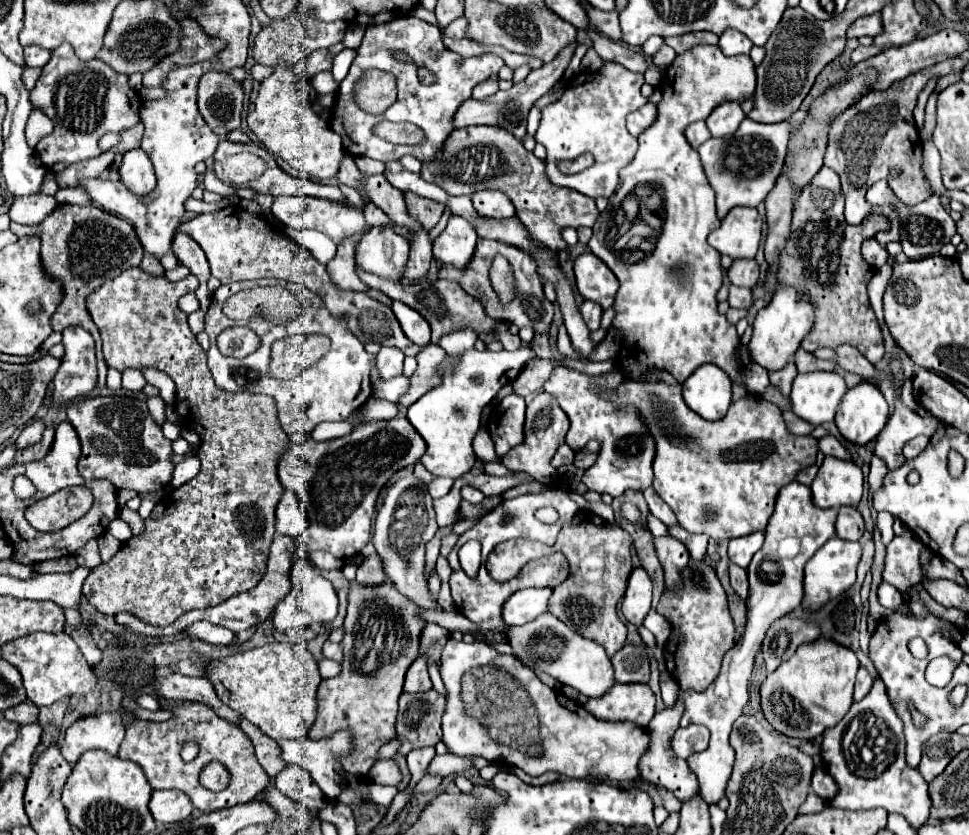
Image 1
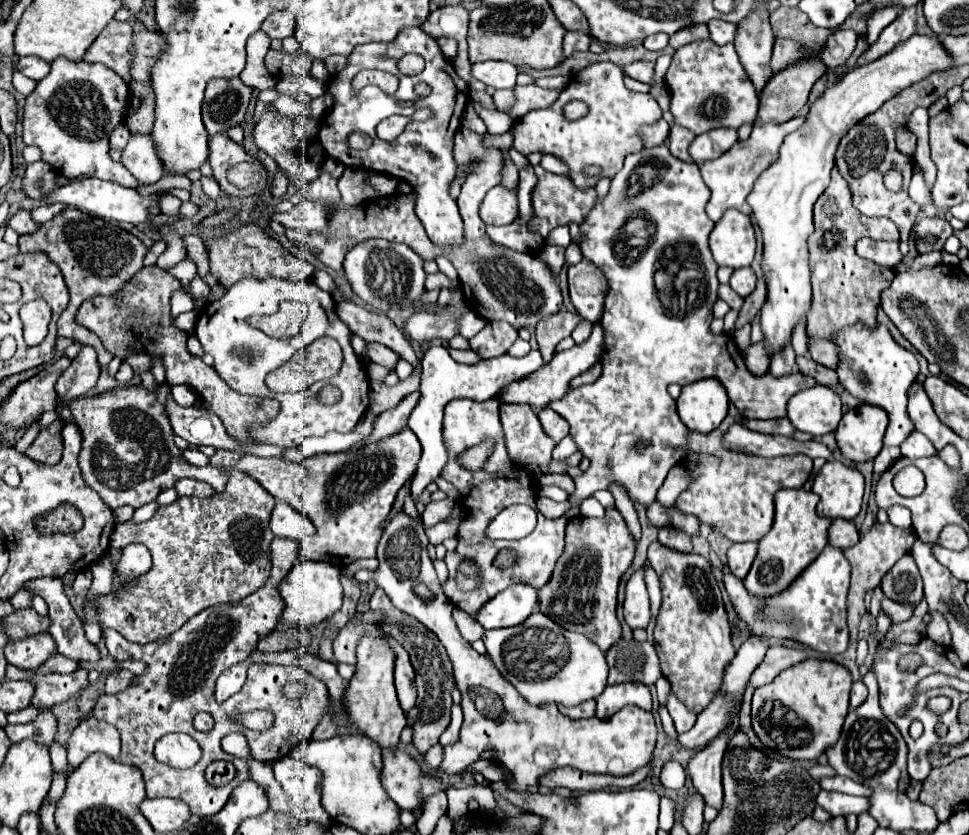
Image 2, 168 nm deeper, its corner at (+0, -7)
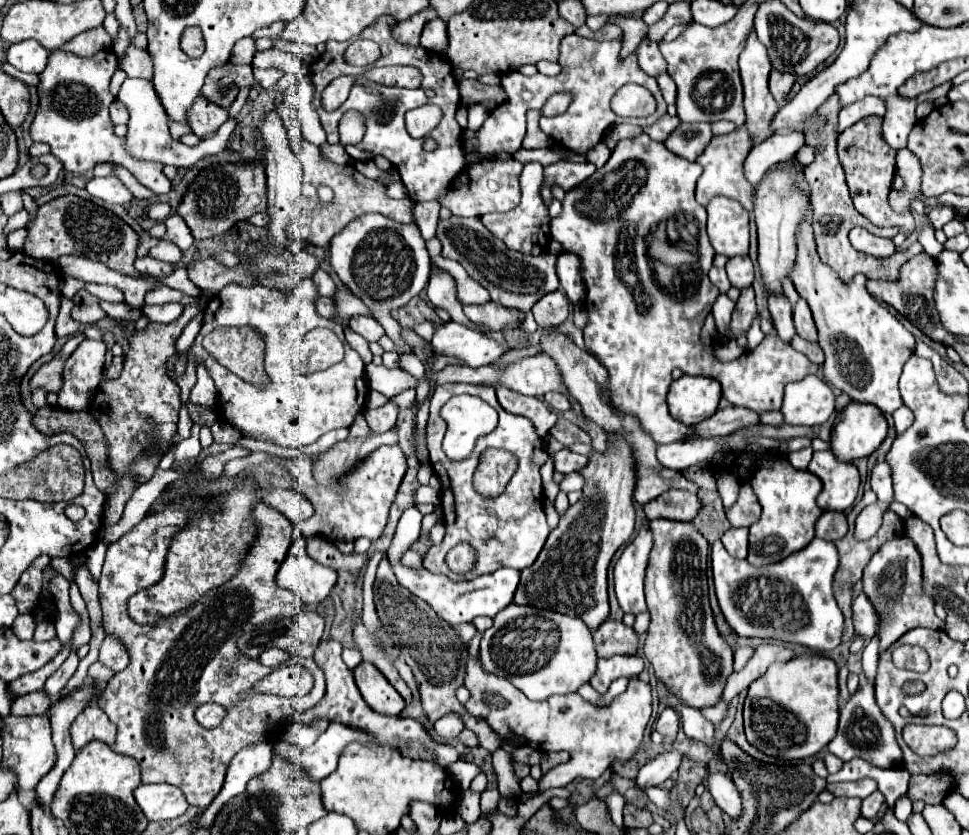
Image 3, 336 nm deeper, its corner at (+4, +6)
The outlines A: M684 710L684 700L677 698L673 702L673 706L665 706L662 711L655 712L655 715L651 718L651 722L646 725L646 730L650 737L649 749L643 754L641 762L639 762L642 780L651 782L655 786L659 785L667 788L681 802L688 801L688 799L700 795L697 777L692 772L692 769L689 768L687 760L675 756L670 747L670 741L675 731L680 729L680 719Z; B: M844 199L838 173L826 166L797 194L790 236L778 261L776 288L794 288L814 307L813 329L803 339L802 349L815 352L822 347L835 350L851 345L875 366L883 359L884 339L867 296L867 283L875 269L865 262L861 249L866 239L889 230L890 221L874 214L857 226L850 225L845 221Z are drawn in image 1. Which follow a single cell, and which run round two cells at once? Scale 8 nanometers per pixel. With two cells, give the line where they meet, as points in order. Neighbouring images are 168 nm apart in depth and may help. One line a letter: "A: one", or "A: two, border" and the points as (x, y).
A: one
B: one

